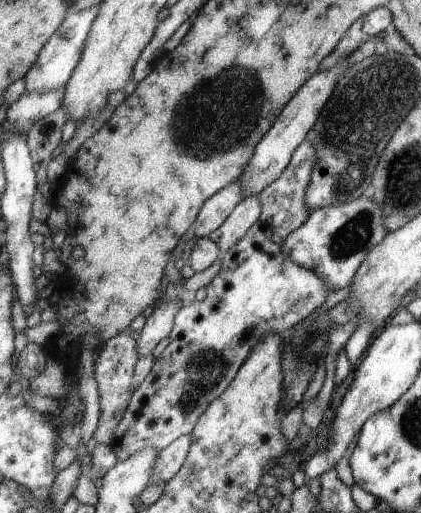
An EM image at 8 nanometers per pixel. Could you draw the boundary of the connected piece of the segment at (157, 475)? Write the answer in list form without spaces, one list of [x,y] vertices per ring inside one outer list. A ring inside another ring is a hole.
[[[191,434],[183,435],[167,445],[163,451],[158,451],[158,460],[155,461],[150,477],[151,485],[164,486],[181,469],[191,441]]]

